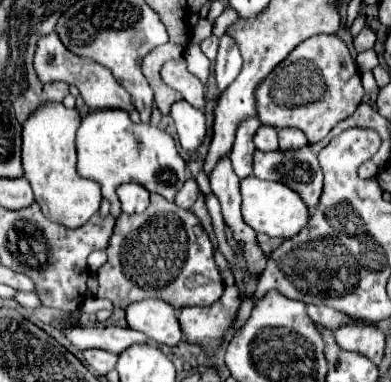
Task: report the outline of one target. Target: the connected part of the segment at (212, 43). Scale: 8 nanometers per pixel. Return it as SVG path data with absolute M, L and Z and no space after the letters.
M210 35L210 37L200 45L200 49L202 49L202 53L204 53L210 61L214 61L214 59L216 59L216 51L218 51L218 39L216 39L214 35Z

